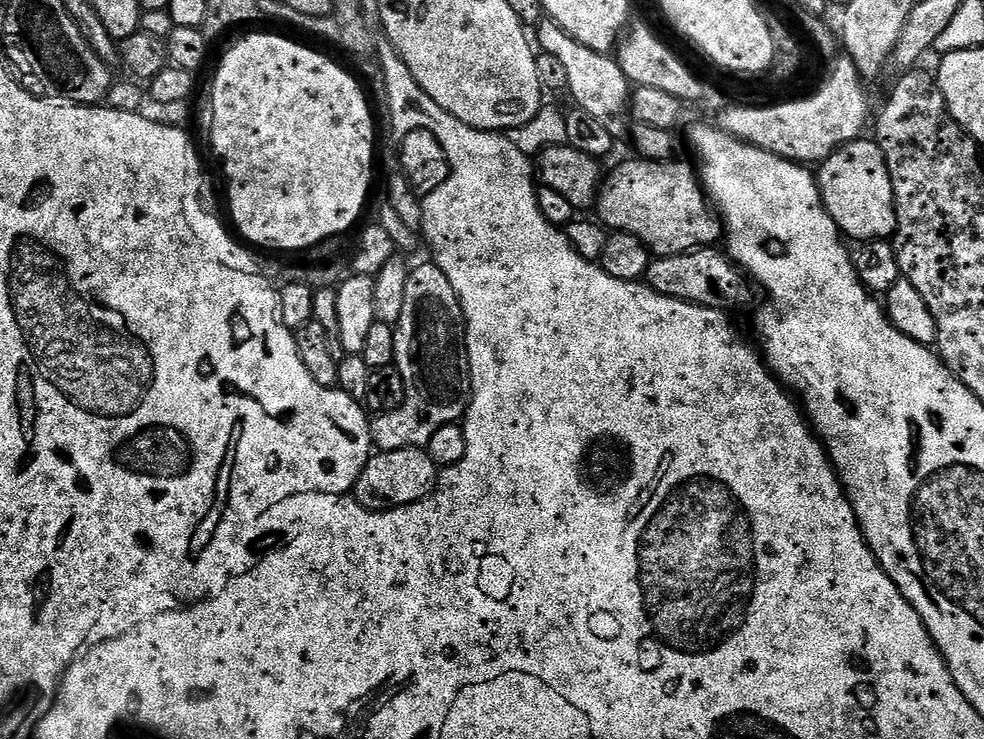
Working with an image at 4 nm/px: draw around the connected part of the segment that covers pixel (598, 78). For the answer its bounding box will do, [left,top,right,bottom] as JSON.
[534,19,630,138]

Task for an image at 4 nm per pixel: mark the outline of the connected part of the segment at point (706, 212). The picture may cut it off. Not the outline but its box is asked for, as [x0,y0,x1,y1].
[594,158,722,256]

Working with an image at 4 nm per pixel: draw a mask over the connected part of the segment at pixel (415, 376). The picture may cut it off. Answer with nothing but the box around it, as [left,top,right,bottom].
[371,262,472,452]

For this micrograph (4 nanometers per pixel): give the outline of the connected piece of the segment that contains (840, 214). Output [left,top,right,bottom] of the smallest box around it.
[818,139,896,242]

